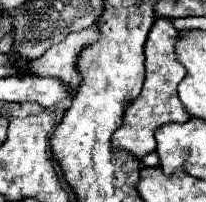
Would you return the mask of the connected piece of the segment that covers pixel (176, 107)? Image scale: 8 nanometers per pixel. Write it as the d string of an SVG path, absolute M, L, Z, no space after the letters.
M156 17L148 39L146 39L146 81L142 87L142 93L130 103L130 107L124 113L122 127L114 133L112 145L124 151L134 153L138 159L154 151L154 131L170 121L188 121L190 115L184 111L184 105L178 99L176 87L184 79L186 71L178 63L174 45L180 37L180 31L172 25L172 19L168 17Z

